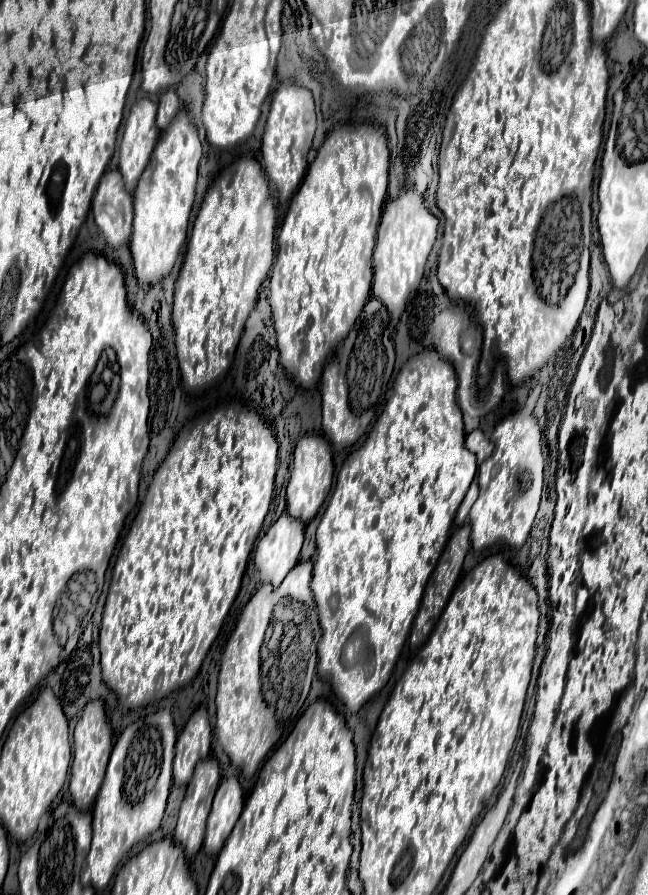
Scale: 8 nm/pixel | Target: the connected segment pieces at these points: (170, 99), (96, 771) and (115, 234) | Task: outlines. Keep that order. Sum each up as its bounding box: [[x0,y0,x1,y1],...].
[[157,89,181,131],[69,699,111,811],[91,171,133,247]]

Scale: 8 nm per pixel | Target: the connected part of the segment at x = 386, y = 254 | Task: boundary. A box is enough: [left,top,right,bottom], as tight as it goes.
[371,189,437,319]

